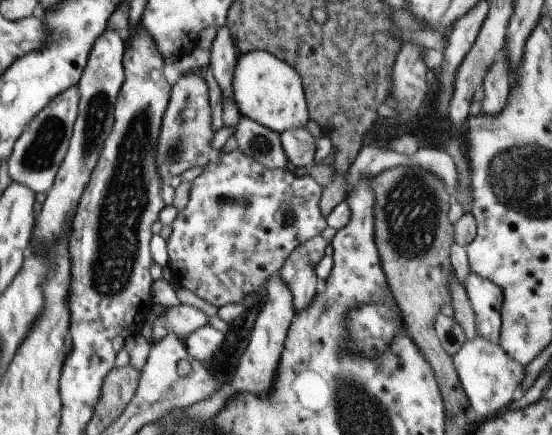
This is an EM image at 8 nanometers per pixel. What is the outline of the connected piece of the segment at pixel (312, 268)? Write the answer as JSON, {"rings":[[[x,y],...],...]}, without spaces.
{"rings":[[[322,236],[305,241],[292,251],[288,261],[277,271],[292,293],[295,313],[302,313],[304,309],[308,309],[308,305],[316,297],[316,267],[324,257],[324,249],[329,243]]]}

